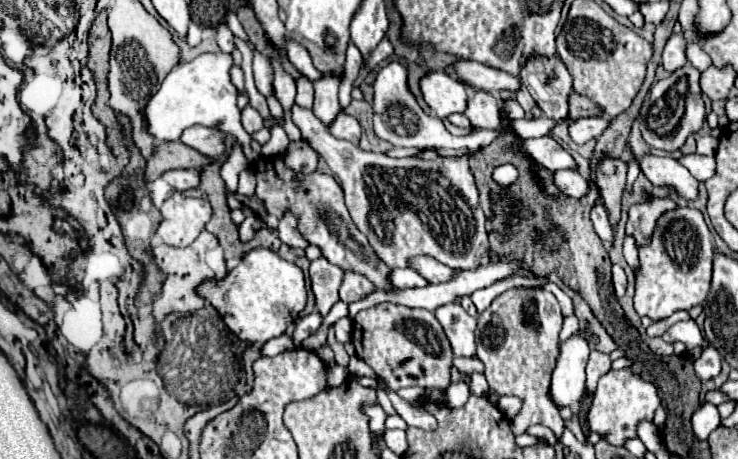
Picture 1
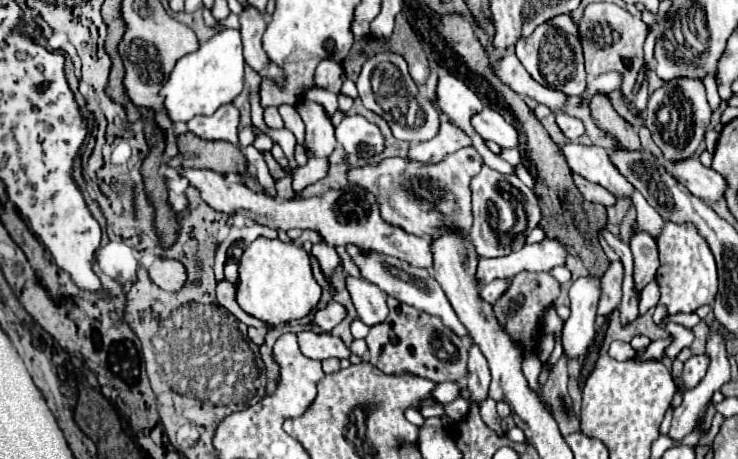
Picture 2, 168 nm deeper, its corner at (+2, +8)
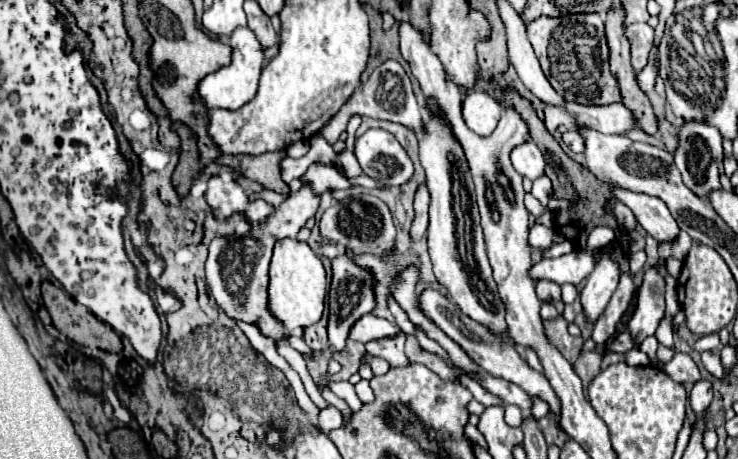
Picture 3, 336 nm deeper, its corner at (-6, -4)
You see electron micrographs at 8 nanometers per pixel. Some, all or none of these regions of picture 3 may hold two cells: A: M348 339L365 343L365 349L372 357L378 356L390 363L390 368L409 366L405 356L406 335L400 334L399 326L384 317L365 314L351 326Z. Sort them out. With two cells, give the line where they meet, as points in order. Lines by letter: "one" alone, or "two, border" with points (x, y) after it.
A: two, border (399, 334), (369, 339), (365, 343)

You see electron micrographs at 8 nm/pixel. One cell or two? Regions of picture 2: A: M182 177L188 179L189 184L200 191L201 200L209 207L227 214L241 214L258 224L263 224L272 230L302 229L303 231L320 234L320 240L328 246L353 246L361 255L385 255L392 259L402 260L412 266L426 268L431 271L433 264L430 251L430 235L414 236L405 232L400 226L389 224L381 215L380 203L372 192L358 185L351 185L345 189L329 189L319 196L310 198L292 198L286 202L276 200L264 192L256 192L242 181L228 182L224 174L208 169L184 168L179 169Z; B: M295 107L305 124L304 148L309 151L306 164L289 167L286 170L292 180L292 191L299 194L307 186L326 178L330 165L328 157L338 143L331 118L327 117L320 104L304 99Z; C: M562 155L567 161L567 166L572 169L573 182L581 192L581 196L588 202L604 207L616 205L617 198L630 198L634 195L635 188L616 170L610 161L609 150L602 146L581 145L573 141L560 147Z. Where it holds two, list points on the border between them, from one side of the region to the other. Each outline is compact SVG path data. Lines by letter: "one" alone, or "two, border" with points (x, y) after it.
A: one
B: one
C: two, border (573, 175), (581, 175), (585, 179), (605, 187), (616, 198)

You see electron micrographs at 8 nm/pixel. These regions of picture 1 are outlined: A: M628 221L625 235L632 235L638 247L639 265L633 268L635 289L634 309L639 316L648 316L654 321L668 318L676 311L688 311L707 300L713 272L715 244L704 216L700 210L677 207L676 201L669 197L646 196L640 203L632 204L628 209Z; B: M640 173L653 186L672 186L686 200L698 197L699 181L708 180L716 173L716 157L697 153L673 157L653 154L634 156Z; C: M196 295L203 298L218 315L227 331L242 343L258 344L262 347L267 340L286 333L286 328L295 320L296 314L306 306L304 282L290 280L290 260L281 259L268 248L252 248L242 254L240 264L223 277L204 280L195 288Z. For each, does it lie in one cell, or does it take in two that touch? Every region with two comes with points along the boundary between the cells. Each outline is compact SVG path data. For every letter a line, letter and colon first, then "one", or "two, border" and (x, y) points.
A: two, border (676, 207), (664, 211), (657, 218), (649, 239), (638, 247)
B: two, border (676, 157), (675, 159), (698, 181)
C: one

